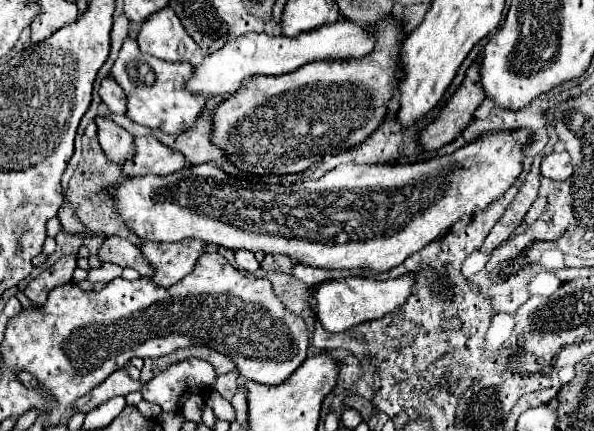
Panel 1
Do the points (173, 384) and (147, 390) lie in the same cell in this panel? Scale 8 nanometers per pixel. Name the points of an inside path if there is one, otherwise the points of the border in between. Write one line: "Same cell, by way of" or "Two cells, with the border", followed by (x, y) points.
Same cell, by way of (163, 382), (148, 393)

